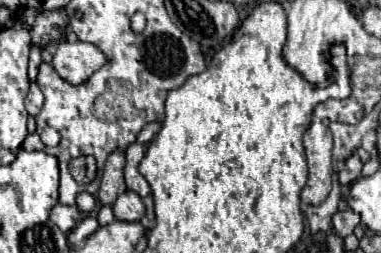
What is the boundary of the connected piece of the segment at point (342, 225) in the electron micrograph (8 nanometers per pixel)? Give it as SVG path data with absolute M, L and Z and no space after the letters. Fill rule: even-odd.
M351 209L347 211L339 211L335 217L333 217L333 231L339 235L339 237L347 237L349 233L353 233L353 229L359 225L359 215L353 213Z

